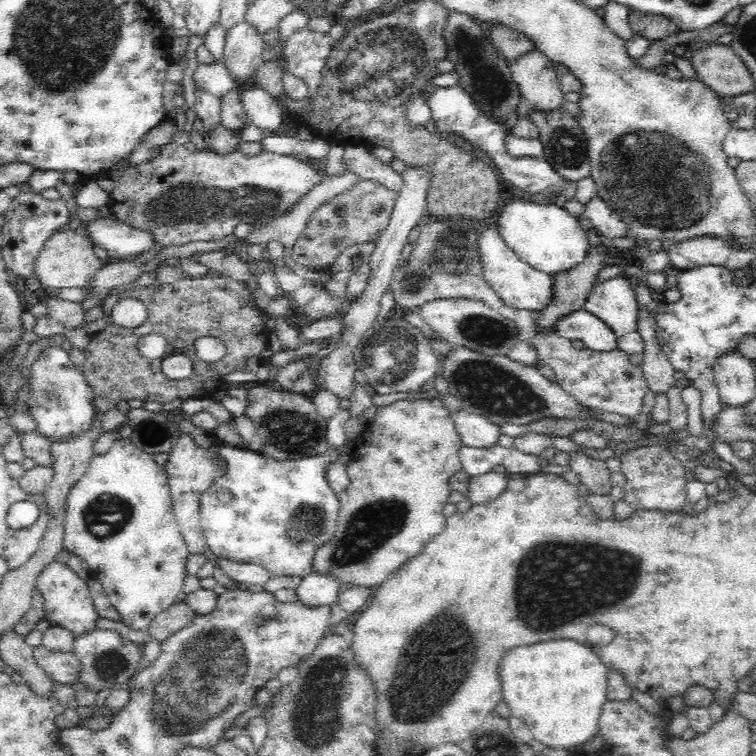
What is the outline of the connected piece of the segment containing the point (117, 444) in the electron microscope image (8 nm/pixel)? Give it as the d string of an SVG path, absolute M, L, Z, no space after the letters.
M117 437L105 454L94 456L88 464L86 474L80 478L68 495L68 508L65 516L64 546L71 554L79 556L88 564L89 572L96 581L104 587L112 606L121 614L122 621L128 629L148 630L154 616L162 610L172 606L176 602L176 596L182 592L184 578L188 575L187 560L189 550L179 531L179 526L173 511L171 490L165 465L160 465L154 458L154 454L142 451L130 438Z

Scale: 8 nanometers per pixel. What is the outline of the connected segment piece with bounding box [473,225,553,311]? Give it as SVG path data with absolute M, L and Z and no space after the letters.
M492 226L484 232L477 234L478 238L473 243L473 252L476 253L476 262L480 265L481 281L503 305L516 310L540 310L549 301L552 293L553 278L549 274L534 270L527 262L520 260L518 255L508 248L497 226Z

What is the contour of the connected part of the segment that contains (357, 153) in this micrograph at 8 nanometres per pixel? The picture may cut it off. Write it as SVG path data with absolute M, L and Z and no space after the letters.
M366 147L345 148L342 156L348 172L353 172L361 180L380 184L391 192L400 193L402 190L402 174L394 171L388 163L382 163L378 158L369 154Z

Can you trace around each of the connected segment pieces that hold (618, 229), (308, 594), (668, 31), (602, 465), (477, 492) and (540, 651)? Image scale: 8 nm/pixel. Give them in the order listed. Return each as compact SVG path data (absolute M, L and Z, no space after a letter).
M598 197L586 206L586 218L594 225L598 234L606 238L628 238L628 226Z
M316 570L305 576L297 588L299 600L308 606L330 606L338 600L339 578Z
M631 9L629 25L632 34L642 36L648 40L664 40L676 32L680 32L679 26L660 15L646 14Z
M573 451L570 456L570 469L578 476L580 483L586 485L591 493L598 495L609 494L612 485L610 482L610 471L605 461L594 459L583 451Z
M494 471L471 477L468 498L473 504L484 504L496 500L508 488L508 473Z
M554 640L554 642L541 642L538 644L530 644L530 646L522 646L516 650L510 650L510 654L504 658L502 665L501 678L503 679L504 702L509 706L510 714L515 717L521 718L524 724L529 728L532 733L532 738L538 740L548 748L554 750L570 750L570 748L578 748L584 746L588 742L592 742L596 736L600 735L600 717L602 716L602 709L604 704L608 701L607 698L607 680L608 668L598 659L598 656L591 652L591 650L579 644L579 642L572 640Z

